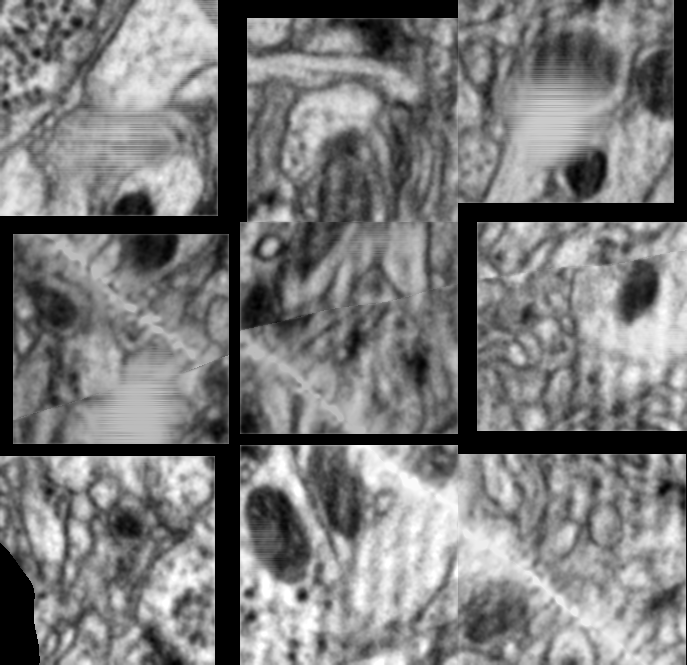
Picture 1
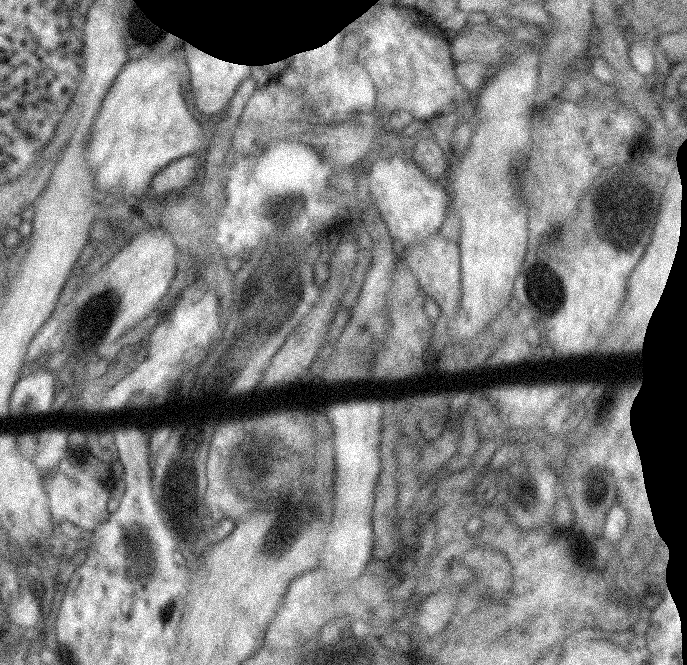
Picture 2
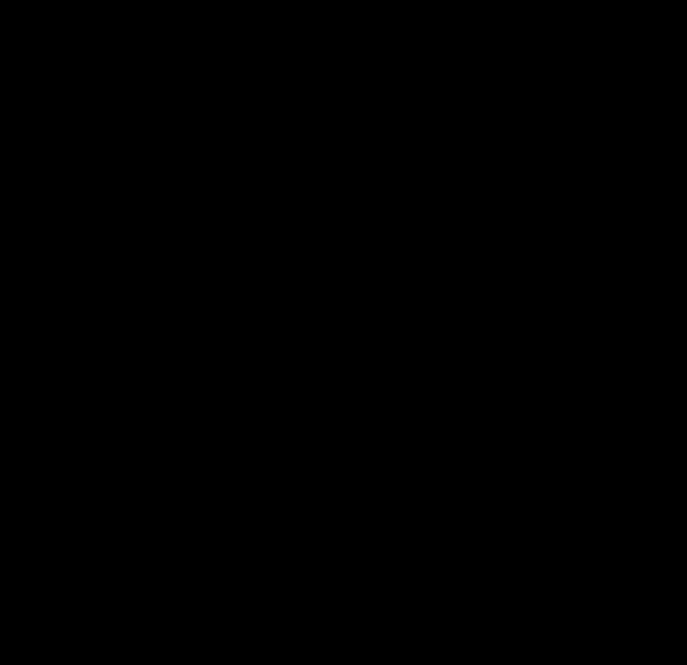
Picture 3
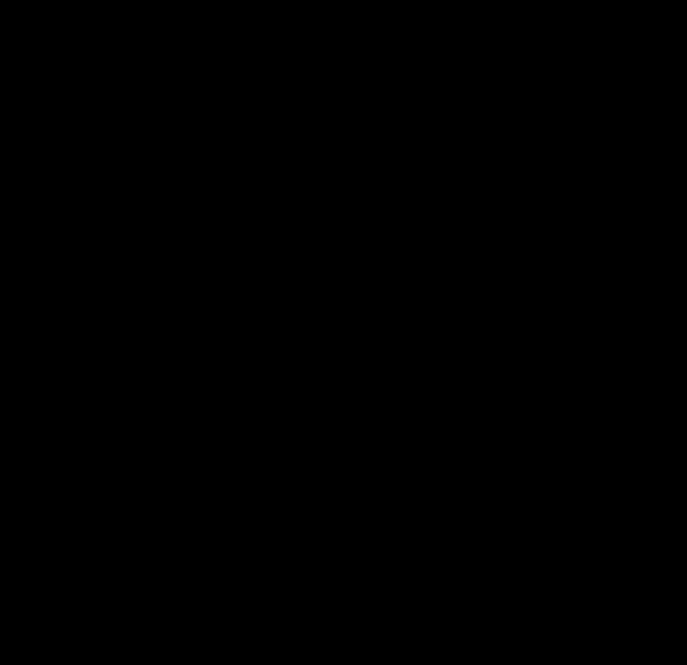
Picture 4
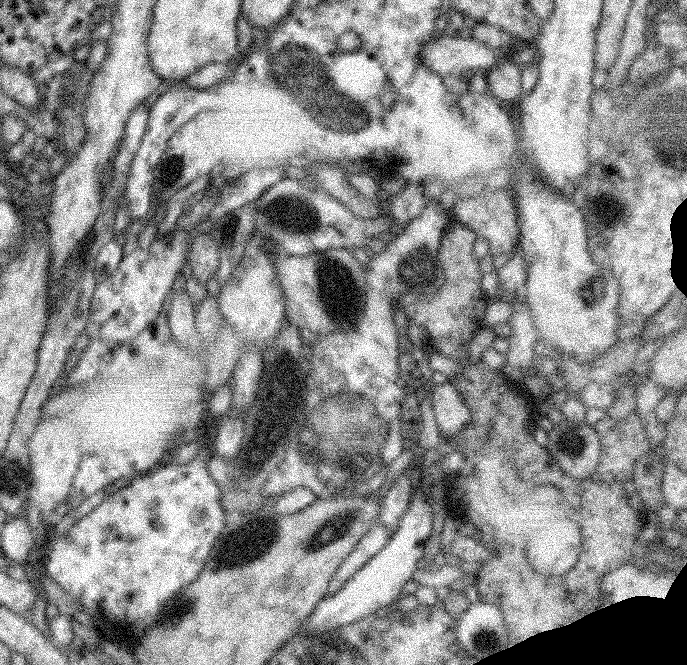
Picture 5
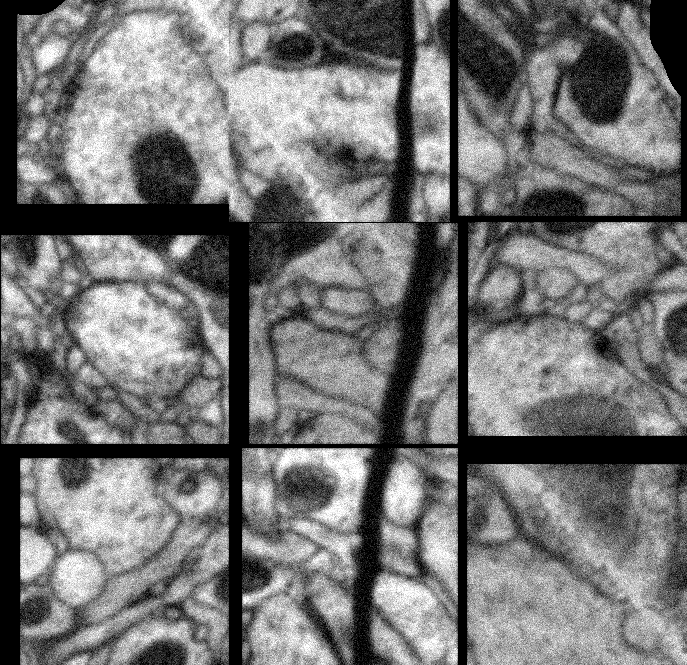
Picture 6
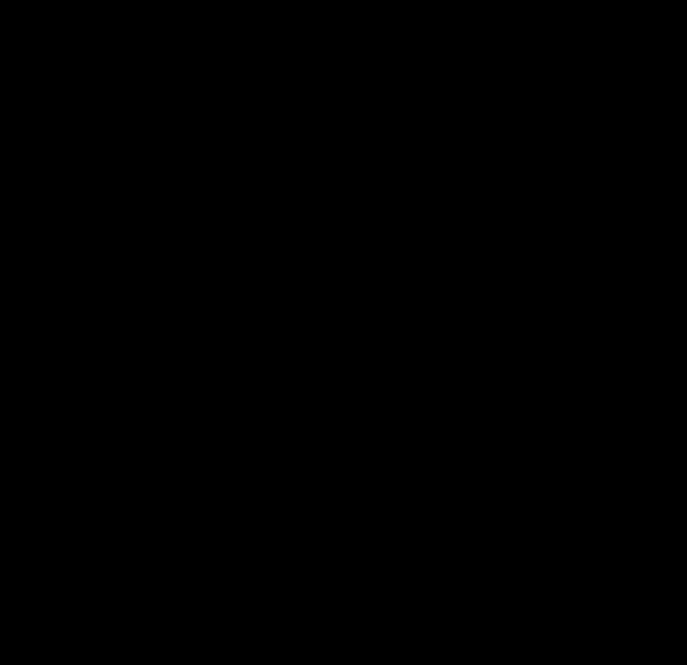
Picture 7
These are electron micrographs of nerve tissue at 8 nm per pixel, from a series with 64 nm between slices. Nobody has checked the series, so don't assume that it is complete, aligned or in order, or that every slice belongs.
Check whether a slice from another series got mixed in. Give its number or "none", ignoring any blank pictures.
6

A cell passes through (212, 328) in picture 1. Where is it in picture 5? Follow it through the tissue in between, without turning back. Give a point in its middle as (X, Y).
(203, 255)

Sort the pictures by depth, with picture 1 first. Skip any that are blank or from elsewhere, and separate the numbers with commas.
1, 2, 5

